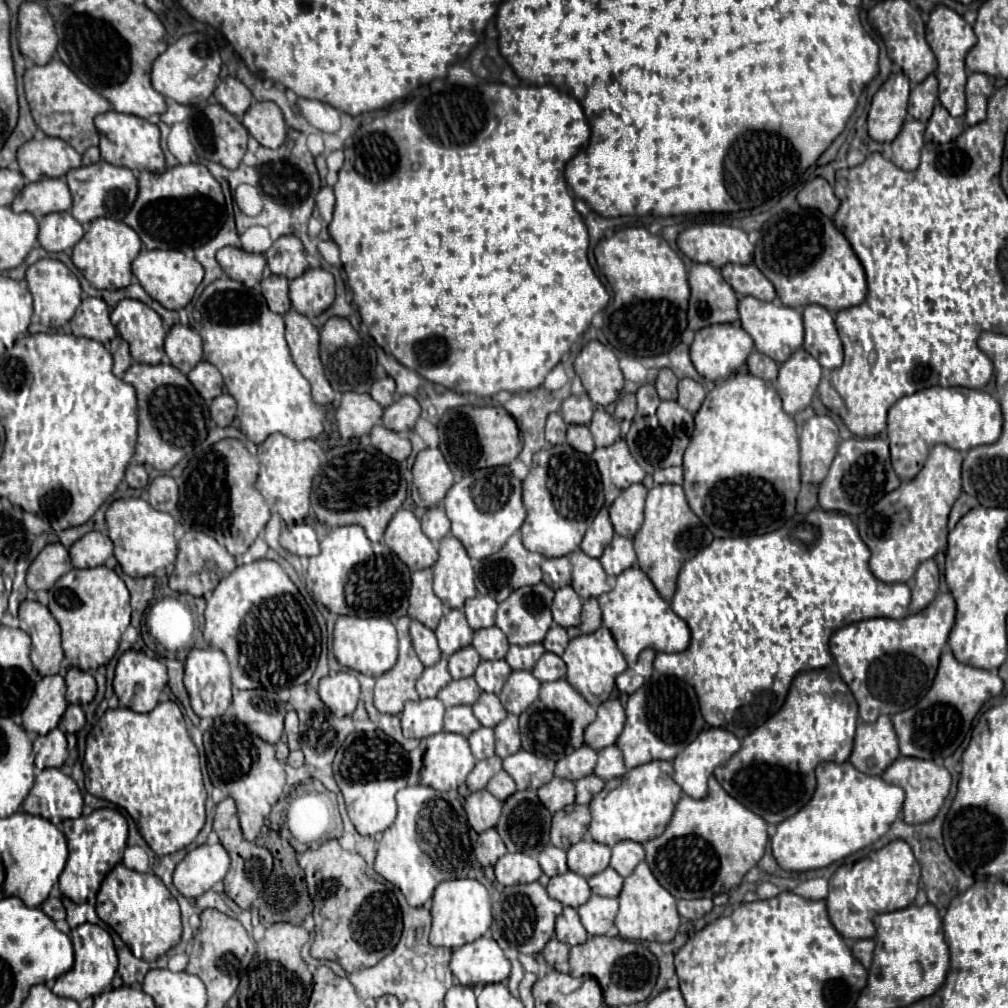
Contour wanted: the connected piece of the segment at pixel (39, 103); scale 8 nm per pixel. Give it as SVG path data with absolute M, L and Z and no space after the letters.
M52 60L46 66L32 66L24 72L24 92L30 104L32 118L36 126L46 136L62 138L72 144L76 152L86 152L90 146L98 146L98 132L94 118L110 110L110 102L96 90L86 86L64 62Z

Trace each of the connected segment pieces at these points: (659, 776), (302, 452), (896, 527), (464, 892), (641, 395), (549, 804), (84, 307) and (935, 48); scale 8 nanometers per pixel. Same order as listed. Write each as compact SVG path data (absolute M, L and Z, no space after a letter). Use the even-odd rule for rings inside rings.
M656 760L642 764L634 770L628 770L622 778L606 782L604 790L598 792L590 802L592 838L600 844L612 846L620 840L634 840L642 844L660 836L666 824L670 822L672 812L682 796L682 788L672 780L672 774L674 774L672 762Z
M272 434L258 446L260 476L256 480L256 490L264 500L282 516L286 524L302 524L310 510L310 488L312 478L320 468L320 452L316 440L296 442L282 434Z
M938 444L930 450L924 468L912 480L902 482L858 516L858 532L872 552L870 570L878 580L908 582L920 562L934 558L938 550L946 548L948 514L962 492L960 466L962 454L946 444Z
M472 878L460 880L444 880L436 886L432 894L432 932L430 944L432 946L446 946L458 948L468 944L480 936L484 936L492 924L492 906L490 906L490 892Z
M644 384L636 392L638 398L638 416L652 416L656 414L656 408L660 404L660 398L656 394L656 388L652 384Z
M554 778L548 784L544 784L538 790L538 798L540 802L550 810L550 812L558 812L564 806L574 802L574 784L570 780L564 778Z
M84 298L70 324L74 336L92 338L102 344L108 344L116 336L116 328L110 322L110 308L102 298Z
M936 6L934 12L930 14L930 22L926 24L926 40L928 40L932 52L938 60L936 78L940 82L940 102L952 116L960 118L966 112L966 98L964 98L966 66L964 66L964 58L966 58L968 50L976 44L976 34L974 34L972 26L966 24L966 20L960 14L956 14L954 10L950 10L946 6Z

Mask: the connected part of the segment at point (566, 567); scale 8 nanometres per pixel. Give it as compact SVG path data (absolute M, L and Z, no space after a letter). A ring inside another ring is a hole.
M568 556L562 558L546 558L542 562L542 572L544 572L544 584L548 584L552 590L558 590L562 586L570 584L572 578L572 564Z

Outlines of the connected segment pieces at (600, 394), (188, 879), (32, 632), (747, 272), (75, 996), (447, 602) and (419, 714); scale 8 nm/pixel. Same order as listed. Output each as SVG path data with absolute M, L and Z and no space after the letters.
M592 340L574 360L574 370L580 376L592 402L608 406L618 400L624 378L618 368L618 358L610 348Z
M202 844L190 850L174 870L174 886L186 898L202 896L220 882L230 868L230 856L222 844Z
M26 600L18 610L20 628L32 638L30 660L40 676L58 674L64 658L60 646L60 626L46 606L36 600Z
M726 264L722 268L722 276L740 296L754 296L766 302L772 302L776 298L772 282L754 264L748 264L748 266Z
M80 924L70 932L70 938L74 944L74 966L72 970L68 970L56 980L56 984L52 986L52 992L64 998L82 1002L88 996L98 996L112 982L118 968L118 956L116 956L112 936L96 924Z
M452 534L444 536L444 540L438 542L438 560L434 564L434 594L448 608L462 608L468 598L476 596L472 560L468 558L462 542L458 538L454 538Z
M438 698L408 702L400 714L402 732L406 738L428 738L442 732L444 704Z

